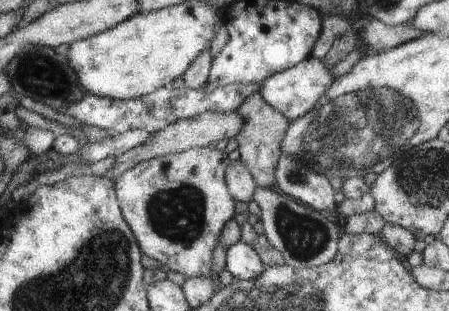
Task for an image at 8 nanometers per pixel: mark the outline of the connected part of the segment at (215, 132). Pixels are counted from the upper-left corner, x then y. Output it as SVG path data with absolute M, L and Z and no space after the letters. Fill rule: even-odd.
M236 111L227 113L205 112L198 116L177 120L150 135L141 145L135 146L115 157L112 168L104 177L114 180L119 174L122 174L125 170L132 168L139 162L147 161L157 156L167 155L168 153L181 153L194 147L202 148L222 145L224 141L235 137L243 129L243 126L244 119Z

